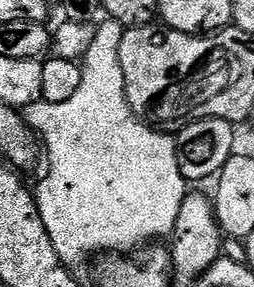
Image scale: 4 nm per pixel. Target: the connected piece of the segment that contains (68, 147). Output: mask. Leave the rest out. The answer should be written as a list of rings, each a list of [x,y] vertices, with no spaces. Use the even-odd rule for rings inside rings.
[[[106,18],[101,21],[94,29],[92,46],[88,46],[88,54],[83,56],[80,63],[82,66],[82,77],[80,86],[76,89],[76,94],[68,98],[68,102],[56,102],[48,104],[39,102],[24,109],[26,123],[30,129],[40,137],[44,145],[44,164],[50,169],[46,172],[46,177],[39,182],[36,187],[36,199],[40,218],[48,230],[48,238],[52,238],[52,246],[56,246],[56,254],[60,254],[63,264],[75,266],[81,262],[85,256],[93,257],[95,254],[130,254],[143,246],[149,245],[157,236],[169,237],[176,226],[176,214],[180,214],[180,206],[184,202],[188,191],[188,182],[182,177],[180,162],[178,161],[178,141],[173,135],[165,136],[165,131],[151,126],[146,121],[140,119],[130,108],[130,103],[126,100],[126,87],[124,86],[124,70],[120,70],[120,42],[124,38],[126,29],[120,22]]]

